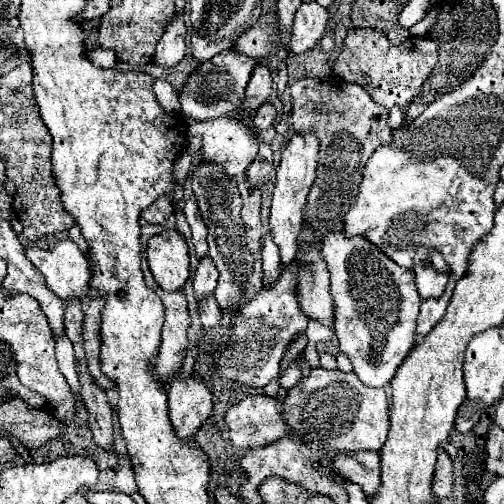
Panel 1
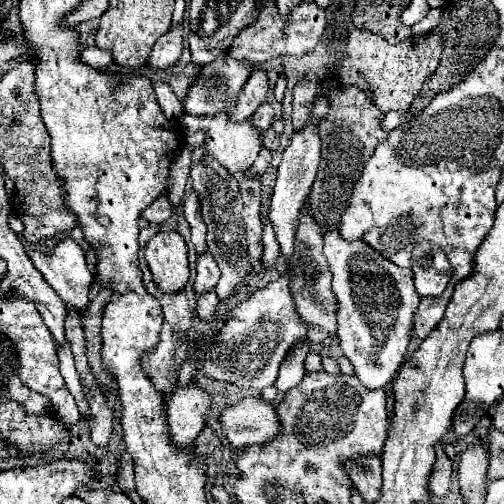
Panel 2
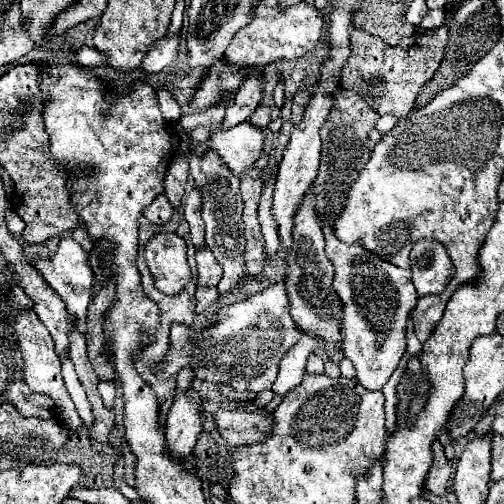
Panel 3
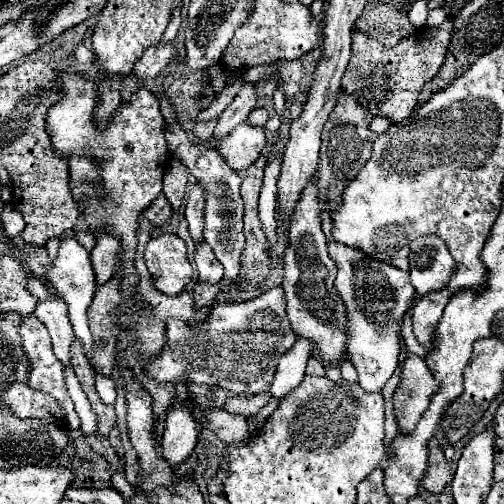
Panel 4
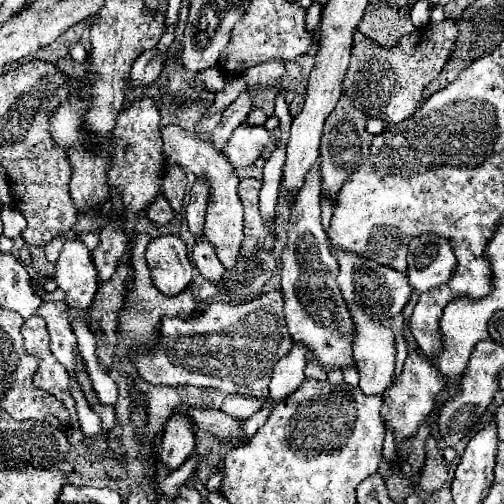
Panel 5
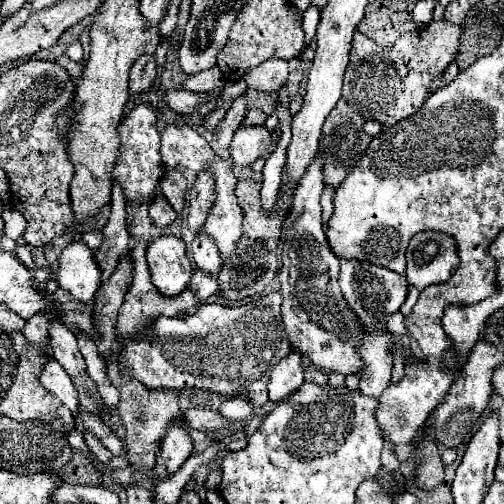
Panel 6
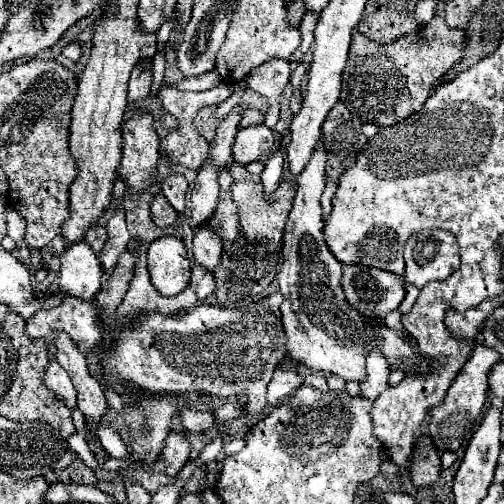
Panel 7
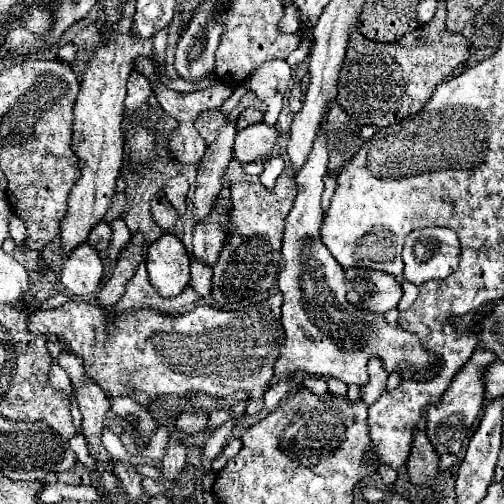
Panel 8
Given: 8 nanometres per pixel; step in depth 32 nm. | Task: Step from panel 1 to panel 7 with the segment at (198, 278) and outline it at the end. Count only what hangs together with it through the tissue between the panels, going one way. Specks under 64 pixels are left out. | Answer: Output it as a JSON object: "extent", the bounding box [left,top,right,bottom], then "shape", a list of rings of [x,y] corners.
{"extent":[192,228,222,272],"shape":[[[198,228],[196,236],[192,240],[192,254],[196,264],[206,268],[208,272],[214,272],[214,268],[220,264],[222,252],[220,252],[220,240],[208,232],[208,228]]]}

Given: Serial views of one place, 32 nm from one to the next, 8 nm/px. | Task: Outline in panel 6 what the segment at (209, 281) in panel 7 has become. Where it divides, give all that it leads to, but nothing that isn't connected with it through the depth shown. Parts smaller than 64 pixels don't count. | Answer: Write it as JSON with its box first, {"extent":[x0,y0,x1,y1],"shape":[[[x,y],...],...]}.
{"extent":[190,270,218,302],"shape":[[[196,270],[194,276],[192,276],[192,280],[190,280],[190,288],[198,296],[198,300],[204,302],[206,298],[210,298],[212,294],[218,292],[218,282],[212,280],[210,276],[204,276],[200,270]]]}

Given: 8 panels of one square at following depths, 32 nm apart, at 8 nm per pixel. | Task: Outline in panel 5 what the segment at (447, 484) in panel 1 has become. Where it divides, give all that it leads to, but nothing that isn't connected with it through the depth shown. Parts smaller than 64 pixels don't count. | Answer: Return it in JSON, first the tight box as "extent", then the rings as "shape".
{"extent":[418,436,450,492],"shape":[[[430,436],[426,440],[426,464],[422,468],[422,474],[420,474],[420,482],[418,484],[426,492],[436,492],[448,480],[450,480],[450,476],[448,476],[448,464],[446,464],[446,460],[440,454],[438,440]]]}

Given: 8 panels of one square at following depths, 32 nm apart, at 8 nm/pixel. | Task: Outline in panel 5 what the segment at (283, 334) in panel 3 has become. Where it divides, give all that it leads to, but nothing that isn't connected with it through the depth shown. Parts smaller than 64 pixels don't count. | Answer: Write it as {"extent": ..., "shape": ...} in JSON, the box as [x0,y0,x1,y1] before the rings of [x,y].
{"extent":[134,290,294,398],"shape":[[[272,290],[244,304],[206,304],[196,318],[162,320],[160,332],[162,342],[154,352],[138,352],[134,356],[138,374],[144,380],[164,386],[194,384],[254,398],[268,398],[274,366],[294,344],[284,320],[284,298],[280,290]]]}

